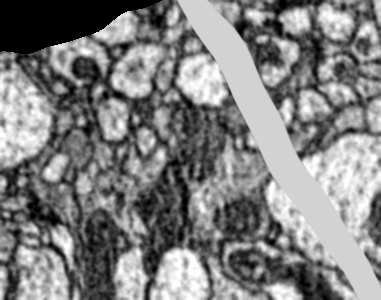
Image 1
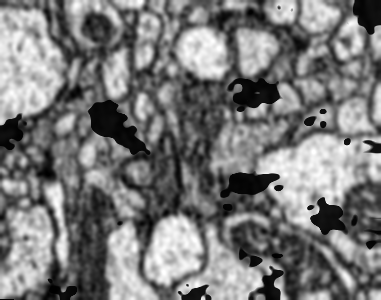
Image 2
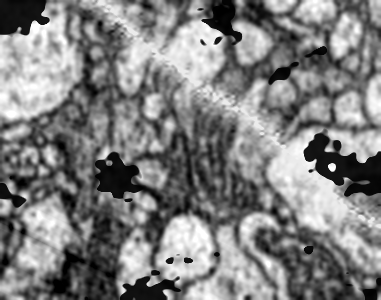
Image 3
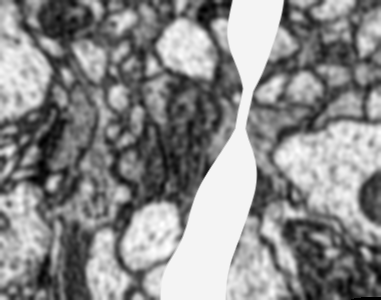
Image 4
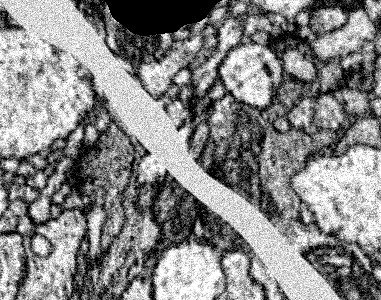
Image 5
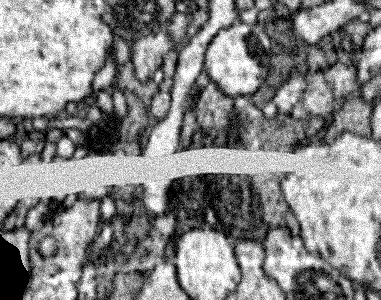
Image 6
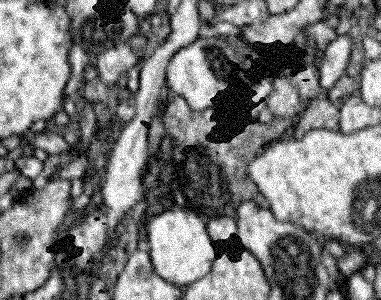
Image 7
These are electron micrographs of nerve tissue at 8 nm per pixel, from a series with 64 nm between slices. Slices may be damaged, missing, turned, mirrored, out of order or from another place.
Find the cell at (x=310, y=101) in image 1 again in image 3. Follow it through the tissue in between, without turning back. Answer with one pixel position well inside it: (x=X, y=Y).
(x=283, y=94)

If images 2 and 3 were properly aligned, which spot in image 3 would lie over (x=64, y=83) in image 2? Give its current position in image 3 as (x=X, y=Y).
(x=79, y=80)

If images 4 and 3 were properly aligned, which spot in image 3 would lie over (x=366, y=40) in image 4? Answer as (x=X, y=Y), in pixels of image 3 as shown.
(x=338, y=45)

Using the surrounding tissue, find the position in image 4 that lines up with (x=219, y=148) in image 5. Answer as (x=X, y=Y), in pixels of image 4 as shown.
(x=162, y=127)

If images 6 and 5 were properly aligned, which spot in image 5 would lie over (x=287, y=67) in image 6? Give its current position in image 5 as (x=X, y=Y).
(x=298, y=87)

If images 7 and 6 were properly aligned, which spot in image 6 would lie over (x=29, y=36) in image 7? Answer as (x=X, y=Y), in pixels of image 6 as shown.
(x=66, y=22)

